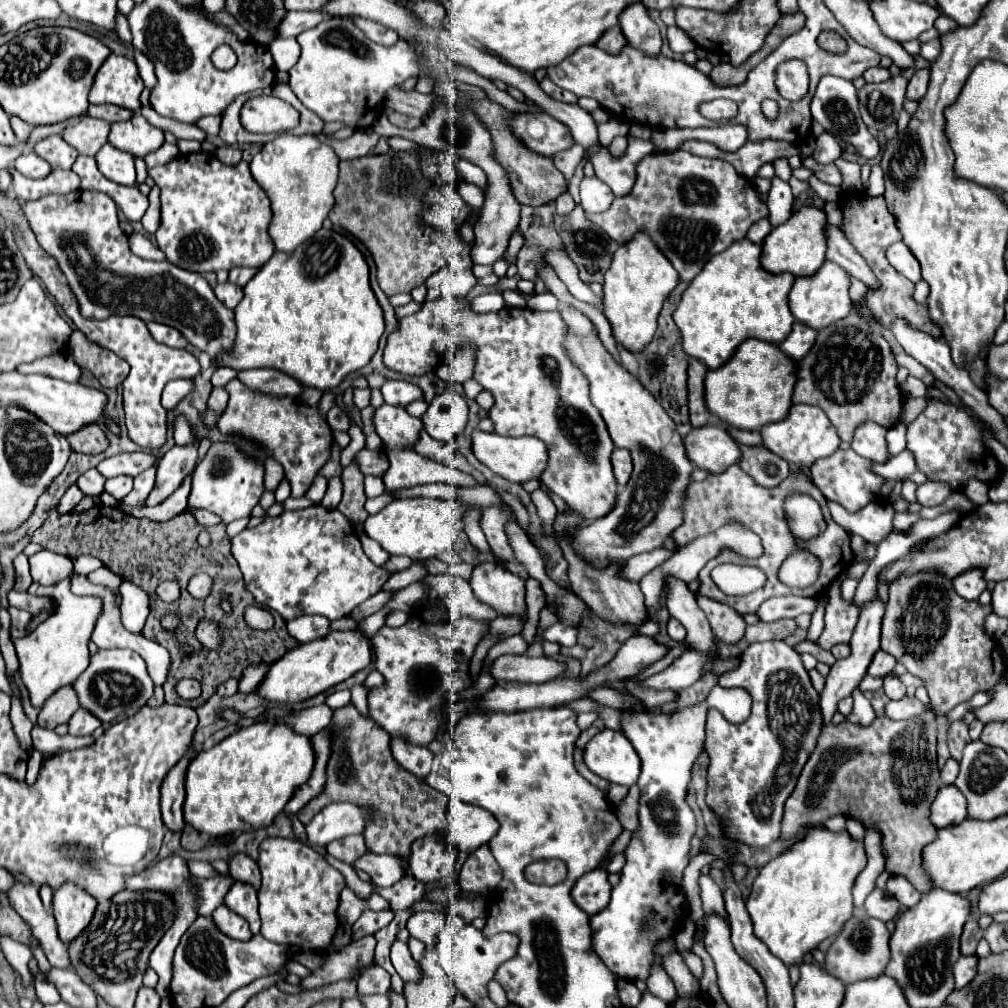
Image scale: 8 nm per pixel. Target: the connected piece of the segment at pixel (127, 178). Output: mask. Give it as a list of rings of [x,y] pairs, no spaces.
[[[104,144],[104,148],[96,154],[96,164],[104,178],[122,186],[136,184],[134,156],[130,152],[122,152],[110,144]]]

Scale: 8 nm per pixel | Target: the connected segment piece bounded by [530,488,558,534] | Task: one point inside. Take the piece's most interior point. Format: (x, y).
(547, 511)

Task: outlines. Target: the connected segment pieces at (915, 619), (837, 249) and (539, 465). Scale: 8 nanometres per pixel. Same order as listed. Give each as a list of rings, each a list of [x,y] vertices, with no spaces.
[[[920,572],[908,578],[900,578],[890,586],[890,600],[882,622],[882,650],[892,654],[906,666],[910,674],[924,682],[936,716],[946,716],[954,706],[968,702],[976,692],[990,690],[1002,678],[1006,666],[1000,644],[984,632],[984,618],[990,612],[990,606],[962,600],[954,592],[952,582],[938,572]]]
[[[828,226],[826,234],[828,234],[826,258],[836,262],[836,264],[840,264],[850,276],[854,276],[856,280],[864,282],[870,290],[878,290],[880,284],[878,284],[874,272],[870,270],[866,260],[856,252],[856,248],[846,240],[844,232],[834,228],[834,226]]]
[[[474,430],[472,432],[472,452],[474,456],[486,466],[490,468],[494,474],[500,474],[502,478],[522,484],[528,482],[532,478],[540,478],[542,470],[548,464],[548,452],[546,452],[546,444],[542,444],[542,440],[536,438],[504,438],[496,432],[482,432],[482,430]]]

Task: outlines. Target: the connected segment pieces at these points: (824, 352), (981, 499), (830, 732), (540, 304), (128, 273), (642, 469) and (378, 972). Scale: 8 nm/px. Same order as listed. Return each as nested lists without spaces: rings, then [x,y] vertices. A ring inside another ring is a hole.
[[[850,314],[818,332],[814,348],[798,362],[794,404],[812,404],[826,412],[844,442],[852,442],[858,424],[876,422],[894,428],[900,422],[902,392],[896,382],[898,364],[882,332]],[[814,368],[814,374],[812,374]]]
[[[972,478],[964,490],[966,498],[974,504],[974,506],[982,506],[988,502],[988,486],[980,484],[976,478]]]
[[[926,710],[922,712],[922,716],[914,716],[914,718],[908,718],[908,720],[890,720],[886,716],[882,718],[876,718],[870,726],[858,726],[858,724],[850,724],[850,722],[840,722],[838,726],[834,724],[826,724],[822,728],[822,734],[820,734],[820,740],[810,756],[810,760],[806,762],[800,778],[798,778],[798,784],[794,788],[794,792],[790,794],[790,798],[786,800],[786,808],[784,808],[784,816],[782,816],[782,832],[779,840],[794,840],[798,836],[798,832],[802,828],[814,828],[814,826],[824,826],[824,822],[836,814],[842,814],[846,818],[854,818],[858,820],[864,828],[874,828],[876,832],[880,832],[882,836],[882,854],[886,858],[886,872],[888,874],[894,874],[894,876],[904,876],[920,894],[926,894],[932,890],[932,880],[930,876],[926,874],[926,870],[922,868],[922,850],[924,846],[928,846],[930,842],[936,840],[936,826],[932,824],[930,820],[930,804],[934,802],[934,796],[938,794],[938,790],[942,788],[942,782],[940,782],[940,768],[936,766],[938,762],[938,732],[936,732],[936,716],[932,710]]]
[[[549,292],[532,295],[527,299],[527,307],[535,311],[559,310],[558,304],[558,299]]]
[[[78,190],[72,194],[50,194],[40,200],[28,200],[22,204],[22,212],[34,232],[38,244],[56,258],[60,270],[64,272],[68,286],[76,294],[80,302],[80,310],[86,318],[104,320],[110,316],[138,316],[144,322],[160,322],[166,326],[176,328],[192,346],[204,350],[212,358],[222,352],[224,348],[232,348],[236,338],[236,324],[234,324],[234,310],[226,308],[206,282],[206,278],[198,272],[190,272],[170,264],[168,260],[152,262],[138,258],[130,252],[126,234],[120,230],[116,204],[110,196],[102,192]]]
[[[574,306],[562,308],[560,314],[568,328],[566,350],[590,380],[592,404],[600,410],[614,446],[628,448],[634,462],[632,478],[618,494],[614,508],[602,520],[572,532],[576,552],[592,566],[602,568],[610,562],[626,562],[630,556],[662,548],[670,532],[682,526],[682,496],[686,496],[686,484],[692,482],[694,464],[686,456],[672,418],[632,374],[612,360],[594,324]]]
[[[380,966],[366,968],[358,978],[360,994],[388,994],[390,990],[390,974]]]

